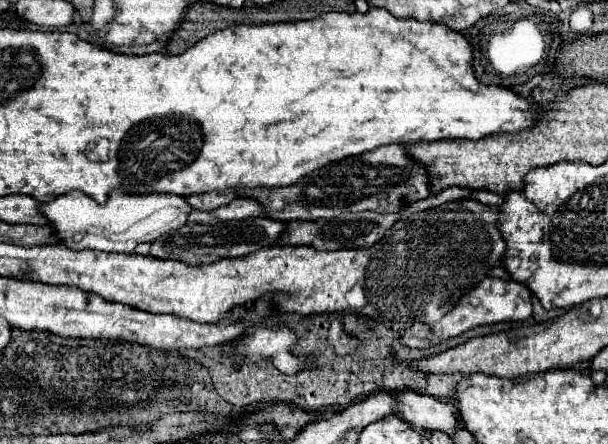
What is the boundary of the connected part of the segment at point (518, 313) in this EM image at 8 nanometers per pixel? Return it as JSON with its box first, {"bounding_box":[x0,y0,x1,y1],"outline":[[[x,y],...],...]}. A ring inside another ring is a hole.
{"bounding_box":[401,277,531,349],"outline":[[[486,277],[481,281],[481,287],[477,291],[469,291],[465,299],[453,311],[445,313],[437,323],[415,323],[411,325],[403,335],[401,343],[407,347],[417,349],[429,349],[433,345],[439,345],[451,337],[461,335],[463,331],[469,331],[473,327],[481,325],[495,325],[495,323],[511,323],[511,321],[525,321],[531,317],[531,293],[525,285],[517,281],[503,281],[497,277]]]}

